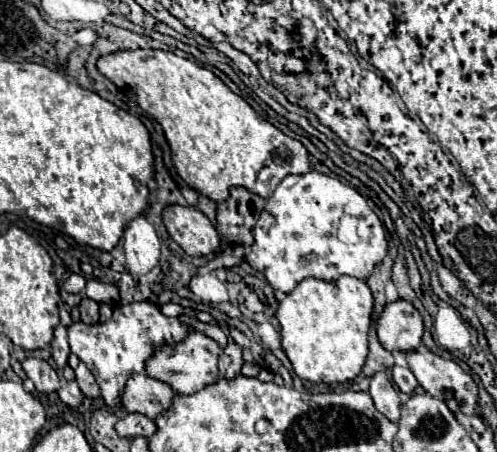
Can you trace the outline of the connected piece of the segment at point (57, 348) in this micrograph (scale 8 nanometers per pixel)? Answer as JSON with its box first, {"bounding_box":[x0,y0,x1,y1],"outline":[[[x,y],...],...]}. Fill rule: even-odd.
{"bounding_box":[51,324,71,368],"outline":[[[59,324],[53,332],[51,354],[53,354],[53,360],[57,362],[59,368],[63,368],[67,364],[67,358],[69,358],[71,350],[69,350],[69,340],[67,340],[67,328],[63,324]]]}

